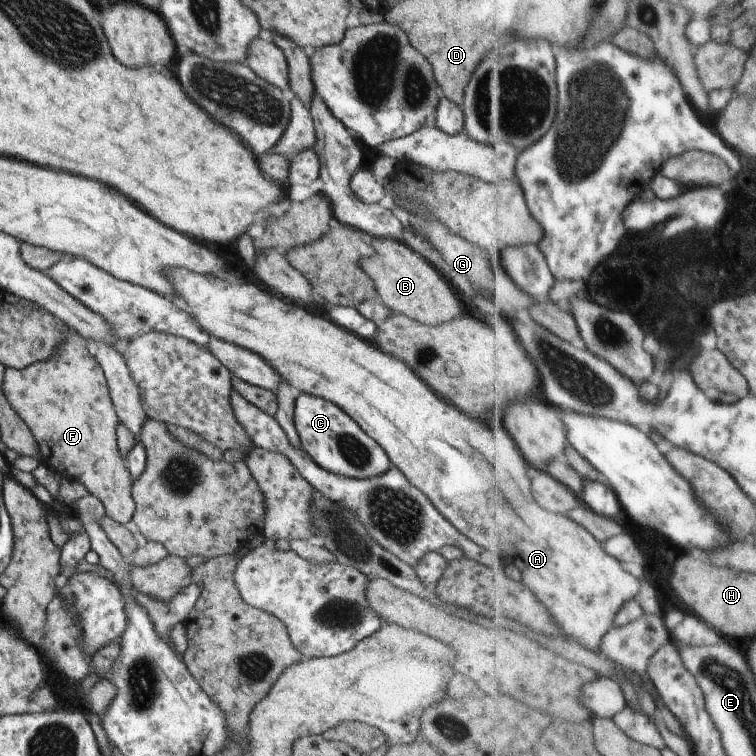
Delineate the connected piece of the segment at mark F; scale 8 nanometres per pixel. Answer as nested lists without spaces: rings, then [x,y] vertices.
[[[69,327],[63,332],[63,342],[59,344],[59,348],[55,348],[55,356],[49,356],[47,360],[30,364],[21,370],[5,367],[1,390],[7,404],[31,431],[38,446],[40,463],[60,476],[80,482],[91,496],[101,502],[104,515],[113,522],[123,525],[132,520],[135,508],[130,495],[132,480],[127,472],[126,460],[119,456],[117,448],[117,414],[109,398],[103,371],[87,352],[85,340],[80,334]]]

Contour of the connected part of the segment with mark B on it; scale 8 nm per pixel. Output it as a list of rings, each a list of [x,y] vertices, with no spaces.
[[[371,237],[371,256],[359,260],[359,268],[371,279],[379,300],[390,311],[401,313],[425,325],[443,324],[453,316],[463,315],[462,303],[454,289],[419,253],[403,242]]]

